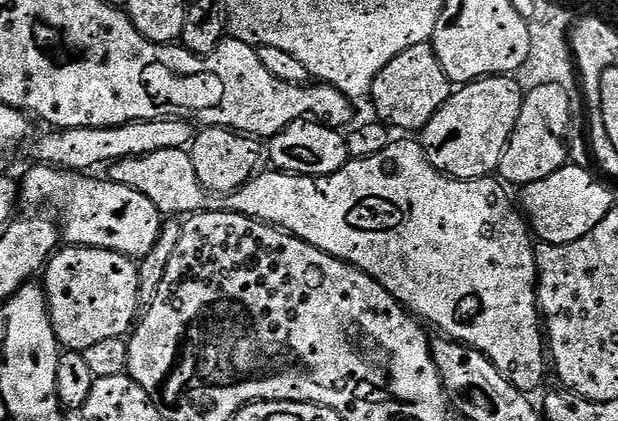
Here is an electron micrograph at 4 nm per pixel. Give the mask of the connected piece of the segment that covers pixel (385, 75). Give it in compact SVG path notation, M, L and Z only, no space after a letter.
M432 42L411 45L395 61L391 61L375 77L371 100L377 110L376 118L390 128L402 127L402 132L417 133L431 121L431 117L441 108L451 94L451 84L447 73L443 73L443 65L439 65L439 57L435 53Z

